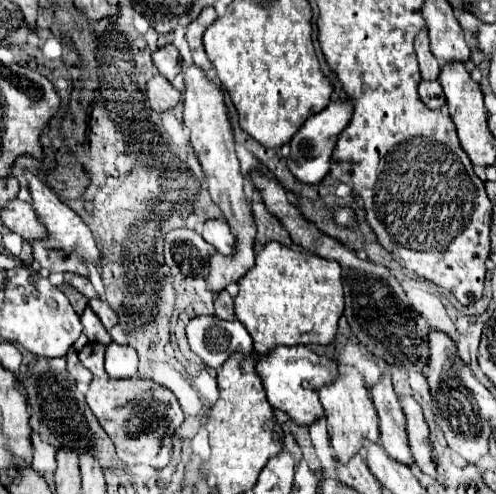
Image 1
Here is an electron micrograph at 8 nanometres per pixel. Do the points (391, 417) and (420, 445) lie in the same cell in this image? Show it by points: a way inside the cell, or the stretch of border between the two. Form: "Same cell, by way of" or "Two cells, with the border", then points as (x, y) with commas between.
Two cells, with the border (400, 398), (402, 412), (405, 414), (406, 419), (406, 440), (408, 440), (408, 446), (412, 458), (414, 459), (414, 465)

